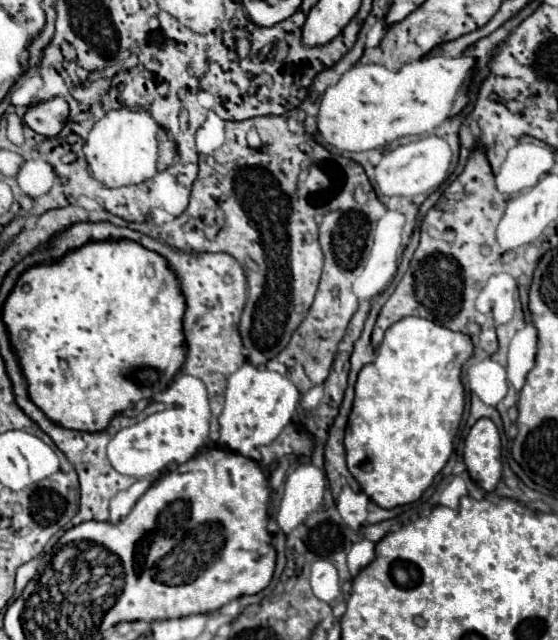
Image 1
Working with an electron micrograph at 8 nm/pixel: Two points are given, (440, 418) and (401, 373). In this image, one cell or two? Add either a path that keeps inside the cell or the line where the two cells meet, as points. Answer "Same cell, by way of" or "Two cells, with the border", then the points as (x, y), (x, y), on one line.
Same cell, by way of (429, 412)

